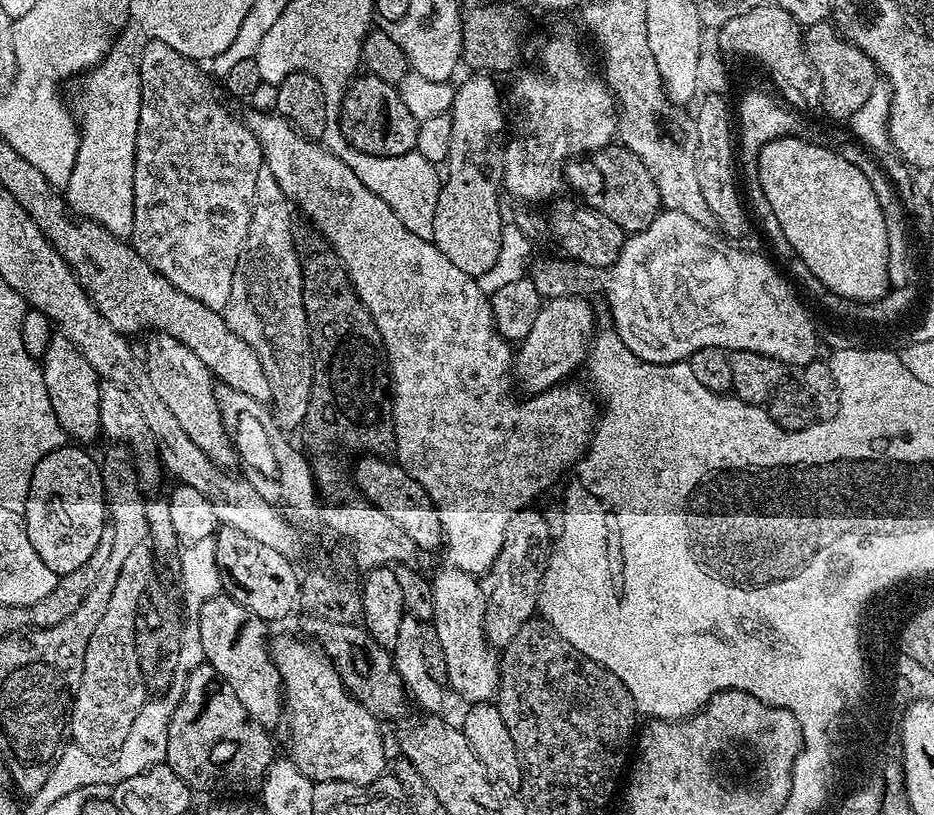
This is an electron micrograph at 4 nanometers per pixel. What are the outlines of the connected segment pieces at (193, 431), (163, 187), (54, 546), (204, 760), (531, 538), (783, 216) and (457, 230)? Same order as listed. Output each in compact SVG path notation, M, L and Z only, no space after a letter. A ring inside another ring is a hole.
M161 330L155 334L157 336L152 336L148 340L148 353L143 353L142 356L142 363L148 369L150 386L154 386L154 394L158 394L158 398L162 398L162 402L166 402L166 406L170 406L170 414L174 414L174 418L178 418L178 426L182 426L182 430L186 430L186 434L190 434L190 442L194 442L199 448L204 449L213 460L224 462L228 454L230 456L230 441L225 433L224 425L220 421L212 373L177 336L171 336Z
M152 40L140 58L141 68L141 109L138 113L137 142L134 150L133 178L133 230L130 237L136 253L146 261L159 276L169 281L172 287L182 294L194 298L207 308L223 310L230 298L230 282L234 278L234 266L238 262L240 248L250 230L252 203L254 202L254 182L258 182L258 170L264 167L264 155L258 138L248 129L247 123L236 116L231 116L216 101L216 96L204 85L204 80L189 66L183 56L179 56L170 46Z
M61 446L52 448L34 466L30 490L22 509L26 534L38 558L54 570L57 577L78 570L92 559L98 542L105 539L106 489L101 465L87 452L87 447Z
M208 663L200 664L192 672L187 673L186 680L188 689L185 690L184 697L179 697L176 711L172 713L172 723L168 725L168 767L193 790L221 788L222 791L228 792L224 794L250 794L246 792L252 791L255 793L264 782L268 768L274 761L272 742L264 733L267 731L248 715L242 702L238 702L232 687L213 675L212 667ZM192 708L200 708L200 712L192 716Z
M530 506L516 511L507 522L506 536L498 558L479 579L484 607L484 632L493 649L502 650L508 645L510 638L524 624L529 623L537 611L542 570L536 550L540 546L540 540L551 539L547 520L549 519L541 511Z
M792 136L770 140L758 153L758 159L760 159L758 186L764 192L765 197L770 200L770 208L774 210L775 217L781 223L786 239L792 240L792 244L800 248L800 256L808 260L808 268L812 268L812 272L816 272L816 276L820 276L824 284L832 284L832 288L836 288L836 292L844 292L846 298L847 296L864 296L864 300L868 300L868 296L880 296L880 292L884 292L884 220L880 220L880 208L876 208L876 200L879 196L872 196L872 188L864 184L864 176L860 176L858 166L840 157L835 147L823 148L820 144L812 143L811 139Z
M472 74L464 85L456 88L456 97L452 103L452 141L448 151L446 169L448 176L443 177L438 206L434 214L434 234L431 241L458 270L477 278L484 278L495 266L503 242L503 228L506 217L500 213L500 188L504 178L506 157L500 151L504 148L504 108L500 105L500 88L488 74Z

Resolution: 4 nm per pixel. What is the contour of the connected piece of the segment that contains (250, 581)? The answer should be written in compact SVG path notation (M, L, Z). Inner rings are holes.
M221 527L215 535L217 565L223 579L230 587L230 594L240 605L247 608L253 617L260 620L280 620L293 607L297 607L301 592L301 577L296 577L296 568L291 559L271 546L254 538L246 538L242 530Z

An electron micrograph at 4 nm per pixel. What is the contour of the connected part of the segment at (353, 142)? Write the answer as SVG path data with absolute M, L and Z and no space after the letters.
M360 74L353 79L344 94L344 101L339 106L338 123L349 146L371 156L406 156L416 151L420 129L418 121L414 118L414 114L410 114L410 110L406 110L406 102L402 102L399 87L382 82L382 78L377 76Z

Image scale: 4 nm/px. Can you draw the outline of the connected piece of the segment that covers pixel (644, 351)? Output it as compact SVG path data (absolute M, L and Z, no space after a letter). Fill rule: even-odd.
M661 210L654 218L654 222L650 222L650 226L646 226L641 232L631 233L625 239L624 244L620 247L620 252L613 260L612 265L615 266L616 272L613 273L611 283L611 299L606 303L606 309L612 320L611 327L622 338L622 342L631 350L635 356L642 358L646 362L654 362L655 364L678 364L687 361L692 353L702 350L703 348L723 348L732 352L757 352L763 356L769 356L775 360L780 360L784 365L796 367L796 370L803 370L812 360L817 359L816 340L818 344L818 332L816 336L816 328L812 325L812 320L808 317L806 309L800 305L800 300L794 293L788 289L788 284L782 277L776 273L776 268L768 260L763 260L760 256L755 256L752 252L743 252L735 243L729 242L727 239L718 237L712 233L713 229L706 224L694 222L694 218L686 218L686 214L681 212L669 212Z

